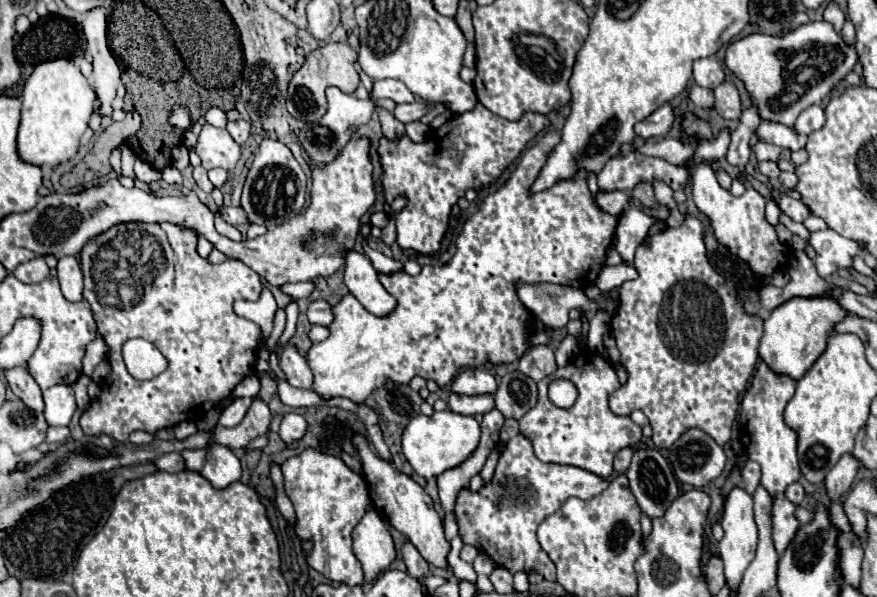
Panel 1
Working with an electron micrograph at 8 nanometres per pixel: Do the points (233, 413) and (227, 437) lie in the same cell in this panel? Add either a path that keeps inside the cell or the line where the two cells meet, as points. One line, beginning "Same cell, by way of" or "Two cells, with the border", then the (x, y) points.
Two cells, with the border (218, 424), (225, 426), (226, 428), (237, 426), (244, 419), (246, 412), (248, 412), (248, 410), (250, 409), (250, 406), (254, 401), (254, 397)

